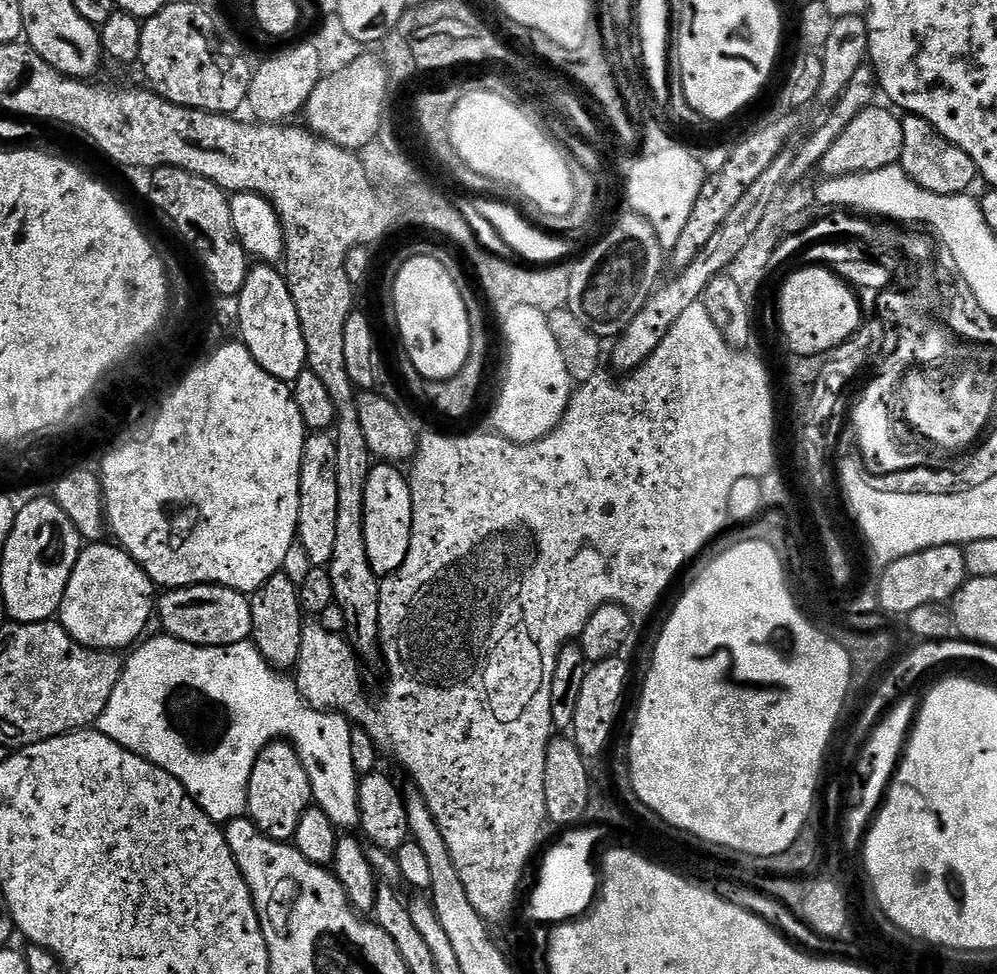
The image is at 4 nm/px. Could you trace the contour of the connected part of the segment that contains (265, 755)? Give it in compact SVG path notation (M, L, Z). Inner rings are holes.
M283 740L272 741L258 754L250 774L247 819L263 836L288 842L293 839L299 820L312 803L312 783L299 754Z

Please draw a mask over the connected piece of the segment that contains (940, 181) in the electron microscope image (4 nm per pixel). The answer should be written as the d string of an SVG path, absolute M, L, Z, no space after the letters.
M911 114L903 117L904 126L904 149L900 155L899 167L904 169L908 177L918 186L926 191L933 192L939 196L958 196L969 191L975 180L978 180L978 173L970 154L958 150L930 122L926 122L921 116Z

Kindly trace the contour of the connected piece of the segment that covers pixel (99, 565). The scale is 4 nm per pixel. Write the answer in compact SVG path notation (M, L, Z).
M112 542L89 543L87 547L85 547L83 551L81 551L78 562L76 563L76 565L74 566L74 570L70 574L70 582L66 586L66 594L64 595L64 597L62 598L62 602L60 603L58 623L62 625L66 631L68 631L68 633L70 634L70 638L74 638L84 648L98 648L101 652L116 652L117 650L121 650L120 648L128 647L128 649L131 649L133 645L135 645L137 641L139 641L141 637L145 635L145 633L143 634L143 632L148 628L148 619L150 619L151 616L153 619L154 596L152 600L152 591L154 591L152 579L150 579L147 574L144 573L144 571L142 570L142 566L138 563L138 561L135 560L135 558L133 558L133 556L131 556L131 554L125 552L123 548L117 546Z

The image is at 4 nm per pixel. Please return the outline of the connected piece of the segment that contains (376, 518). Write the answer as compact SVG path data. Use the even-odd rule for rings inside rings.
M388 462L377 463L370 470L364 491L364 537L366 557L376 577L396 572L406 562L412 533L412 486L407 475Z

